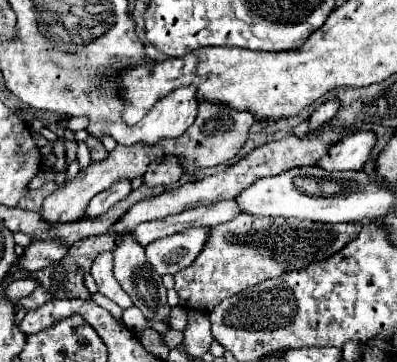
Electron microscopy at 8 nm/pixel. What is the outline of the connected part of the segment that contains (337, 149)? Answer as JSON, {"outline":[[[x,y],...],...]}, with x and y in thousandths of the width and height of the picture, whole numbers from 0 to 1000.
{"outline":[[[904,362],[884,378],[864,378],[844,395],[814,439],[804,439],[798,461],[814,472],[904,472],[914,450],[935,434],[950,373],[935,362]]]}

